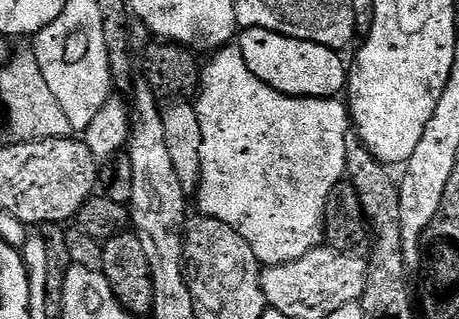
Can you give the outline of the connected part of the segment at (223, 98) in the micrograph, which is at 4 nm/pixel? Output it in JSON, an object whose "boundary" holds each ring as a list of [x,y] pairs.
{"boundary":[[[217,50],[212,53],[213,61],[204,65],[199,76],[199,91],[195,96],[195,107],[199,126],[201,127],[201,184],[195,193],[196,211],[202,216],[210,216],[219,222],[227,222],[255,250],[255,258],[265,268],[279,266],[287,262],[295,262],[295,258],[303,258],[313,248],[322,247],[325,234],[325,207],[331,190],[345,176],[345,140],[351,135],[351,117],[349,109],[340,99],[311,98],[310,96],[284,96],[271,86],[259,82],[251,70],[247,70],[247,62],[243,62],[243,54],[236,50]]]}

